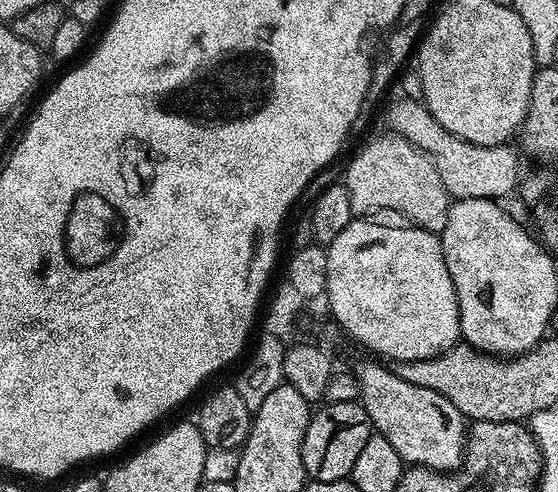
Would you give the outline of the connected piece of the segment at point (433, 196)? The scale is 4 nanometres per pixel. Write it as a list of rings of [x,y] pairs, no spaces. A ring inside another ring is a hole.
[[[388,136],[367,142],[354,155],[343,177],[343,184],[351,195],[351,211],[358,218],[365,219],[377,215],[380,209],[390,209],[401,216],[398,218],[412,223],[416,228],[440,234],[447,223],[451,204],[449,192],[443,187],[441,172],[429,154],[417,149],[407,139]]]

